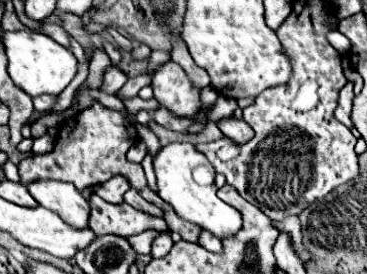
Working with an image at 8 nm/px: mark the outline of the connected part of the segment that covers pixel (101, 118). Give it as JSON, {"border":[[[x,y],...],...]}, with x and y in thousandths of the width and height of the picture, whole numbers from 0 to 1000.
{"border":[[[256,369],[245,391],[234,391],[229,405],[218,405],[213,420],[180,434],[163,464],[158,464],[158,493],[153,493],[153,529],[136,558],[125,566],[76,566],[54,602],[49,602],[49,631],[54,631],[54,668],[60,675],[82,675],[93,661],[109,653],[153,653],[153,661],[185,661],[196,668],[207,690],[229,690],[240,675],[272,675],[283,661],[294,661],[305,639],[338,639],[349,646],[354,675],[387,704],[387,719],[409,741],[420,741],[425,755],[436,755],[447,770],[447,807],[458,814],[463,843],[480,843],[496,858],[496,872],[507,880],[540,880],[550,836],[540,821],[523,821],[490,792],[480,792],[469,777],[469,755],[458,741],[447,741],[431,704],[420,704],[392,646],[392,617],[376,595],[354,595],[343,580],[343,551],[376,515],[376,493],[365,478],[365,464],[349,449],[349,434],[338,434],[332,412],[305,405],[294,391],[283,391],[278,376]]]}

